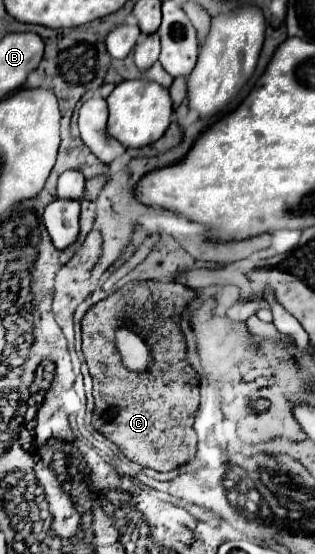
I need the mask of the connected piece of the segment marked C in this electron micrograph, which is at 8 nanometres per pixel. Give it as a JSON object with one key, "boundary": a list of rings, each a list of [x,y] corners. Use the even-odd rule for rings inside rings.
{"boundary":[[[139,281],[129,283],[121,289],[117,289],[107,299],[95,303],[89,307],[81,321],[83,331],[83,355],[89,365],[91,377],[93,377],[93,397],[95,397],[95,409],[93,409],[93,427],[111,439],[121,453],[143,465],[151,467],[155,471],[173,471],[179,465],[185,465],[189,459],[193,459],[197,453],[197,433],[193,429],[193,421],[199,409],[199,373],[187,363],[187,343],[185,335],[179,327],[181,313],[185,307],[197,297],[197,293],[181,283],[175,281]],[[125,321],[125,325],[139,327],[139,333],[147,337],[149,343],[153,343],[155,353],[155,365],[147,373],[131,373],[121,365],[121,357],[115,349],[115,329]]]}

